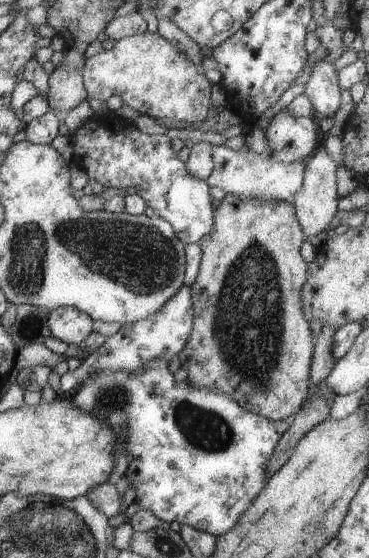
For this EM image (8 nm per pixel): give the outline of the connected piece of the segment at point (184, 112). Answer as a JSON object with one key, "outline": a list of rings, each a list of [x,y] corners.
{"outline":[[[145,31],[117,40],[111,50],[103,49],[87,59],[81,76],[90,100],[104,102],[117,95],[142,115],[194,124],[206,120],[210,112],[213,83],[205,77],[202,68],[158,32]]]}

